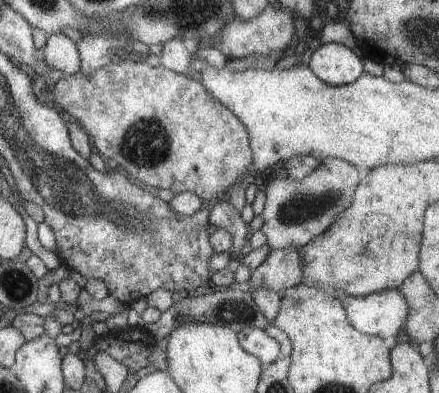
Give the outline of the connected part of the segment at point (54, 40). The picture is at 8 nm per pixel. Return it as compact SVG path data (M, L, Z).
M60 33L47 35L43 46L44 62L64 76L79 70L79 49L75 42Z

